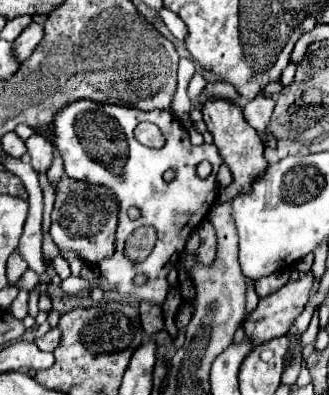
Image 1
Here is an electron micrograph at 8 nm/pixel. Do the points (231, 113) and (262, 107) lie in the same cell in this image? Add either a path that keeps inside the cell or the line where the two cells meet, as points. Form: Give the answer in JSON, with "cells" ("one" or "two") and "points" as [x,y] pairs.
{"cells":"two","points":[[241,105],[244,114],[244,119],[247,120],[247,122],[257,131],[257,134],[261,137],[262,143],[265,144]]}

